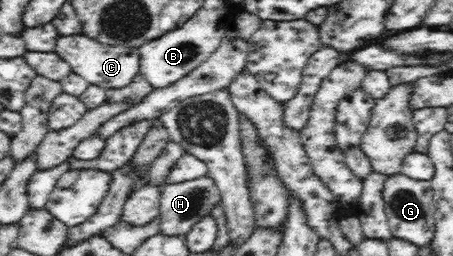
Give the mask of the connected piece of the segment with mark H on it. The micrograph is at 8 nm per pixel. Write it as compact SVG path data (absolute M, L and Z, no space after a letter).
M207 176L196 180L169 184L160 187L160 233L165 236L186 235L197 221L203 216L211 214L211 210L222 201L221 191L216 186L216 181Z

